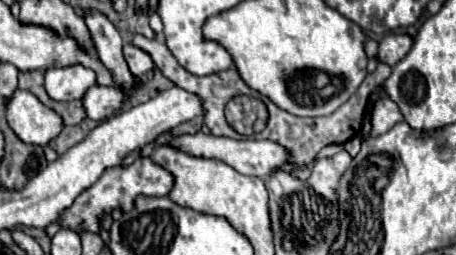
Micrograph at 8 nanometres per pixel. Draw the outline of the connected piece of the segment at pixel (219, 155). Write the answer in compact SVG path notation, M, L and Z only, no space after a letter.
M202 131L198 133L184 133L184 135L176 135L172 139L168 139L168 145L172 149L178 149L182 153L194 155L194 157L206 157L206 159L220 159L226 165L234 167L238 173L242 175L254 175L264 179L266 175L270 175L276 167L288 163L286 161L286 149L282 149L280 145L274 145L272 141L236 141L230 137L216 137L216 135L204 135Z

